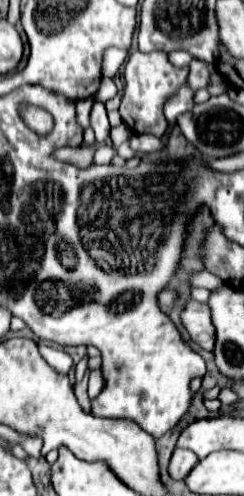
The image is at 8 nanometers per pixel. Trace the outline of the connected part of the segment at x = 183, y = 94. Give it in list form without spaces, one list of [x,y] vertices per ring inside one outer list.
[[[185,83],[185,85],[167,101],[167,105],[165,105],[165,117],[167,117],[169,123],[175,123],[181,113],[185,113],[185,111],[189,111],[189,109],[193,107],[193,93],[195,93],[195,91],[189,89],[187,83]]]

